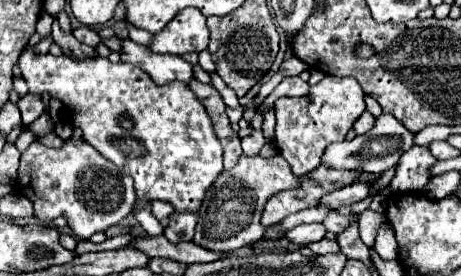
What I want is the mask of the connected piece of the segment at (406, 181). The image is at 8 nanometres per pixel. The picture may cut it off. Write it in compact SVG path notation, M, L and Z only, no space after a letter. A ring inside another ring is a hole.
M413 146L399 160L399 168L397 168L397 174L391 182L391 190L395 194L421 192L431 178L429 176L431 164L435 164L435 158L431 156L431 152L427 148Z

